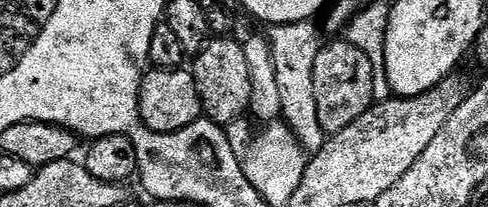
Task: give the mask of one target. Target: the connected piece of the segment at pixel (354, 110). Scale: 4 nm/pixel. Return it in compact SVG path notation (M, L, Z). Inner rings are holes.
M337 38L334 44L326 43L315 58L315 110L319 110L319 126L326 137L347 130L367 109L374 105L372 87L374 76L371 60L348 39Z

